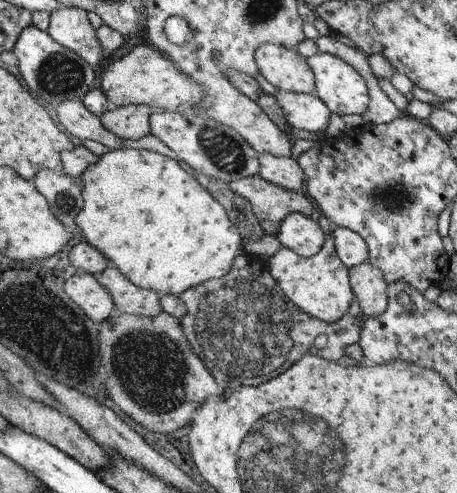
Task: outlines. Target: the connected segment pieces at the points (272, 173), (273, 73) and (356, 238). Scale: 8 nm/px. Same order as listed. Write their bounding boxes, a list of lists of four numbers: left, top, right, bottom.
[[259,153,305,192],[255,44,316,94],[334,227,369,269]]

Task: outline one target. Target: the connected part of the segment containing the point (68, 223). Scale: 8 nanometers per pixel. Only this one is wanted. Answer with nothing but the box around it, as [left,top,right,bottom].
[32,170,82,232]

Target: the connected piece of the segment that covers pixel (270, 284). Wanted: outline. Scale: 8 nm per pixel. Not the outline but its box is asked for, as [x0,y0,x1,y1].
[179,252,361,396]

